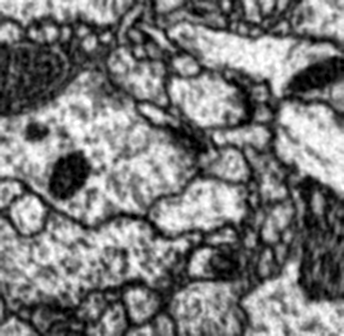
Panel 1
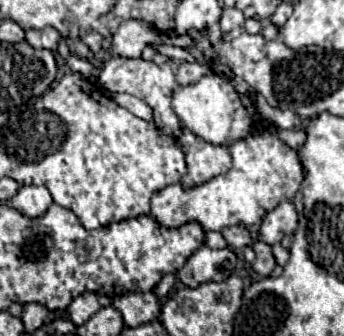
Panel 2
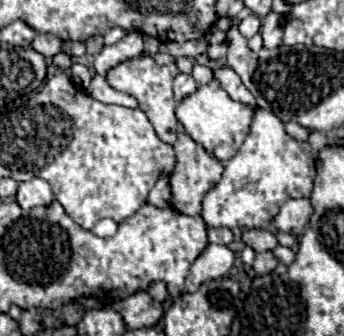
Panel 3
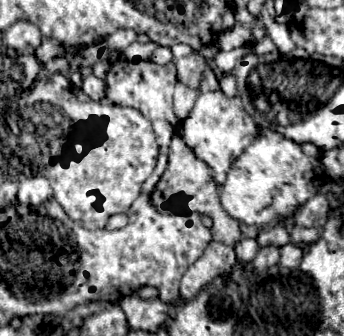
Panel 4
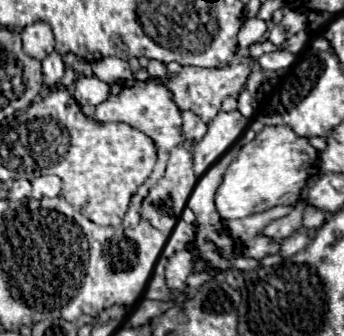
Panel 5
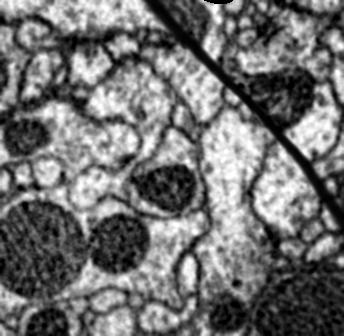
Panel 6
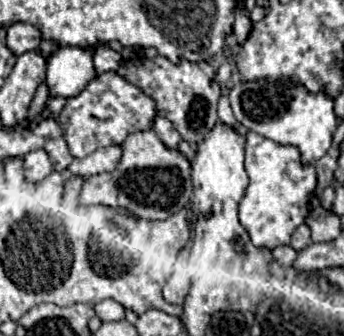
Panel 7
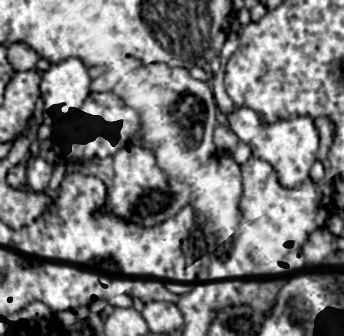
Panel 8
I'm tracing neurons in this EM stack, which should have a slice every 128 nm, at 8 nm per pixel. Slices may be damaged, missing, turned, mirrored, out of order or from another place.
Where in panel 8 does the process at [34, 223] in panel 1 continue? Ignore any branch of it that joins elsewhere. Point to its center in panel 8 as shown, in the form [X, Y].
[39, 173]

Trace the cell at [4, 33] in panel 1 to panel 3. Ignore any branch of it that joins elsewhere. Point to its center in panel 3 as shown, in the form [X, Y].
[18, 34]

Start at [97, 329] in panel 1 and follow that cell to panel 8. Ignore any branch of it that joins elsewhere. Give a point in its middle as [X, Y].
[125, 325]

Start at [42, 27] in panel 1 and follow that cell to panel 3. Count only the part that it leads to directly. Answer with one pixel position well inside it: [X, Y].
[48, 45]

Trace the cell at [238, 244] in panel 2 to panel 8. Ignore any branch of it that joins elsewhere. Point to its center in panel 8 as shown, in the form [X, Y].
[320, 245]

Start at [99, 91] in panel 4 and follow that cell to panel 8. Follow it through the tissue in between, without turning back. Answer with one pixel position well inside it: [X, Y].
[66, 87]

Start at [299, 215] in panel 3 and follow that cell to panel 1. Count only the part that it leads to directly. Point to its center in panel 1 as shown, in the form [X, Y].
[281, 216]

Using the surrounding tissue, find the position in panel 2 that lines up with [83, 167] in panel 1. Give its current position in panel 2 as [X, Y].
[85, 167]

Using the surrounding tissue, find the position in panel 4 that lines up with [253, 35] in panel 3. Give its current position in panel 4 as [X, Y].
[255, 33]

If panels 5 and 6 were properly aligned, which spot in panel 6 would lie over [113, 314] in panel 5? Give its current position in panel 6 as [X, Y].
[114, 299]

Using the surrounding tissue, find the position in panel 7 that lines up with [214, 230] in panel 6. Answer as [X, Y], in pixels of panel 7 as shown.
[200, 236]

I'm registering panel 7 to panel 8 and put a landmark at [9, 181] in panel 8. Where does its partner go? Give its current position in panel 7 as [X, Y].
[9, 165]

